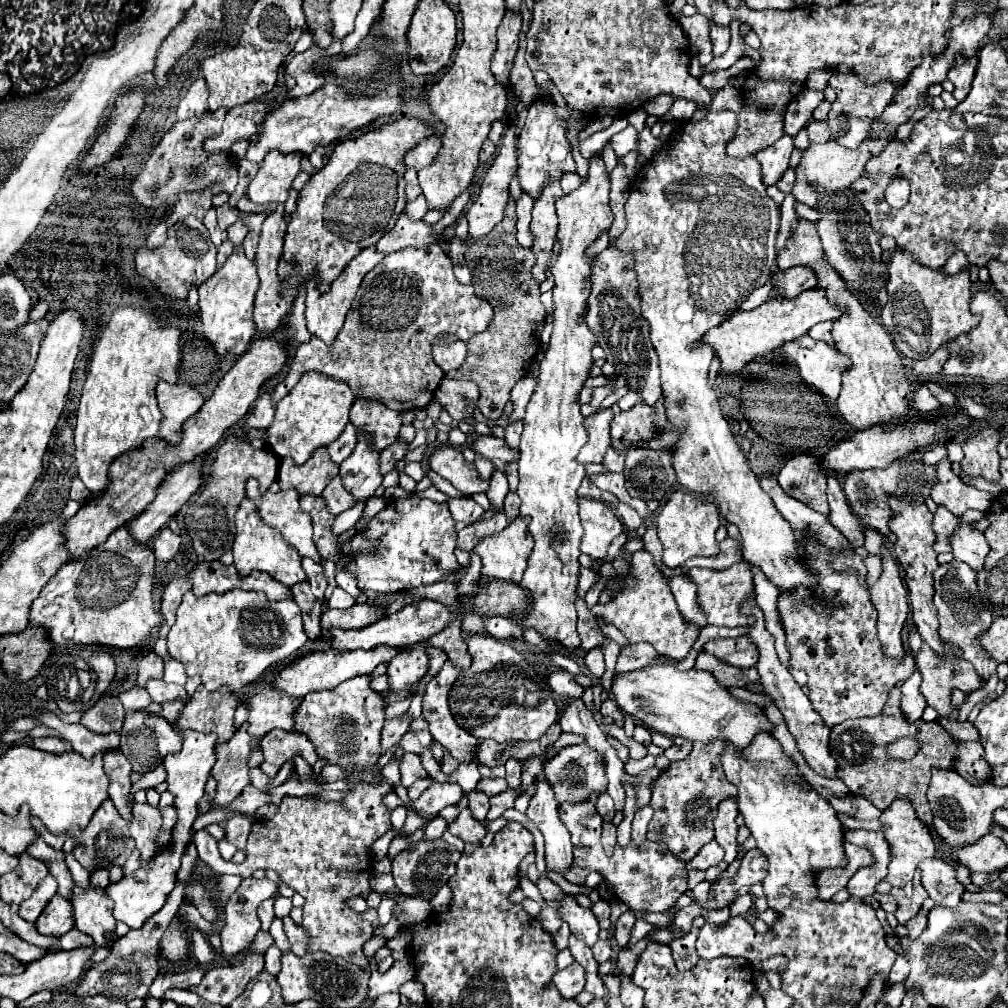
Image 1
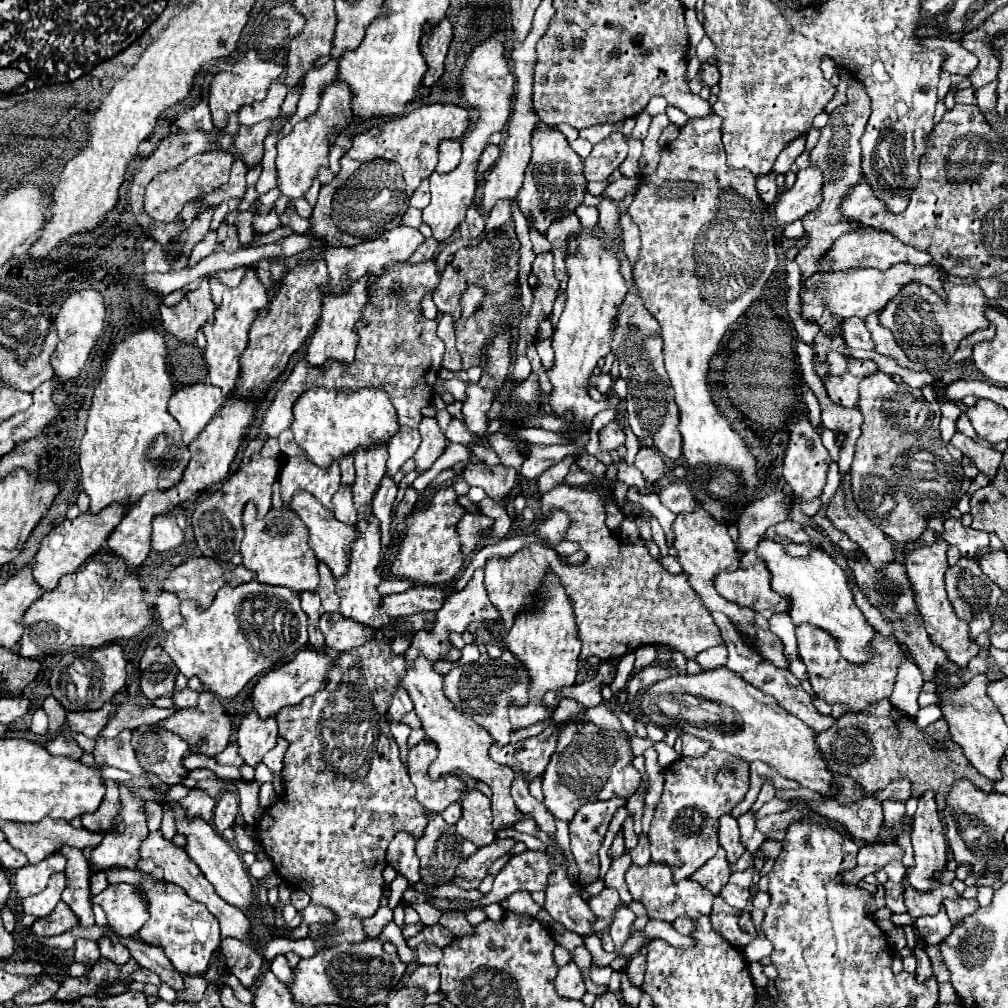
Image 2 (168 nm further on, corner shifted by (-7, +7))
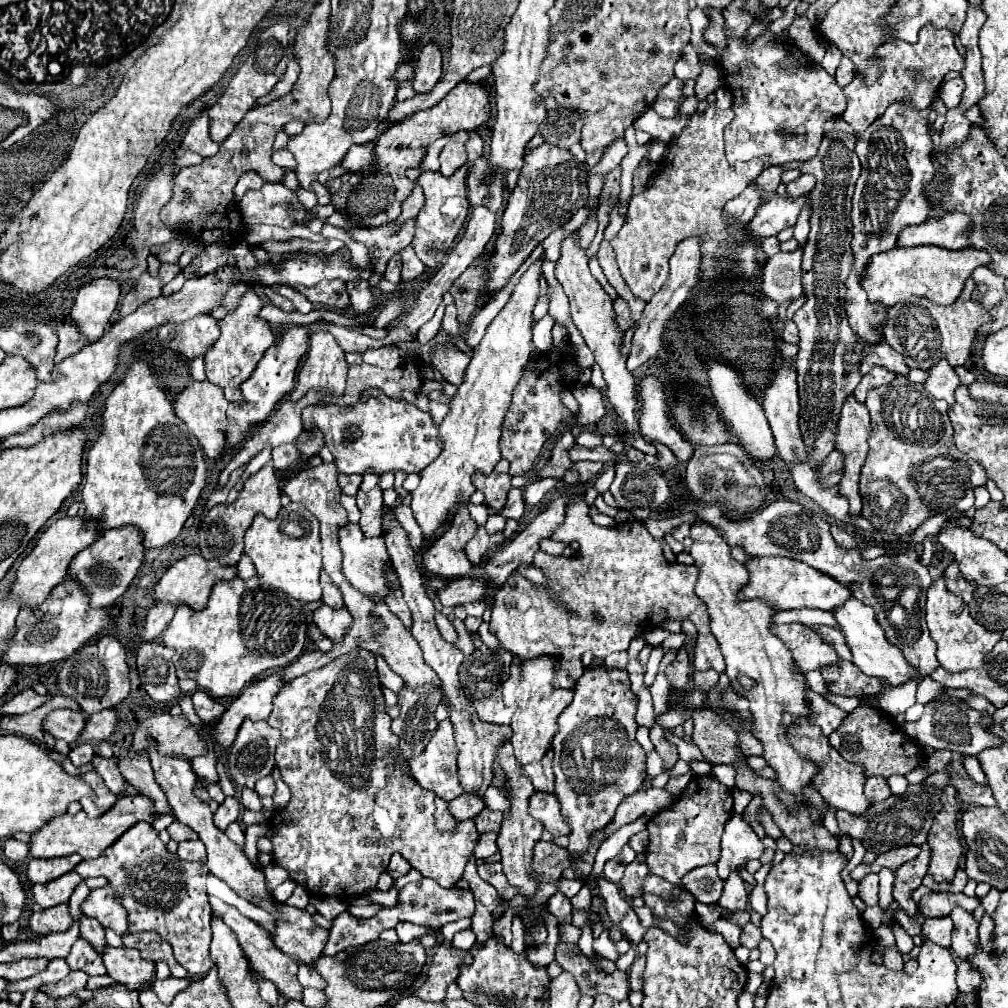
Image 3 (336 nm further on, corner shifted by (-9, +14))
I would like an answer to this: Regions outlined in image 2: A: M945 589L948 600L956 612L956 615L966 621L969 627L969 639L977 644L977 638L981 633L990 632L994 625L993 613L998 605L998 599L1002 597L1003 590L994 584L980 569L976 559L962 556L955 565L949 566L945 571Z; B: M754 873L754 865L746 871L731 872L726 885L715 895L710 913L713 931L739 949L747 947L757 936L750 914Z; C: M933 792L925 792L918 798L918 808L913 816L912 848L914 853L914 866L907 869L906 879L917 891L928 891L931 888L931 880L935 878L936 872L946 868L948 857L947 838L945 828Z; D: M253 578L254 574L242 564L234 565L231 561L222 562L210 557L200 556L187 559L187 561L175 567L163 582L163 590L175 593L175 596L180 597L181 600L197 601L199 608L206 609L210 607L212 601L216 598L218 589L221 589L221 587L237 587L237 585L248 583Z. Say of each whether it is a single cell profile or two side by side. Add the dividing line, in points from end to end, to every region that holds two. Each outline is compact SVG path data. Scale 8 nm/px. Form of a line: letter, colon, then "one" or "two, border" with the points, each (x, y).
A: one
B: two, border (719, 893), (731, 906), (749, 909)
C: one
D: one

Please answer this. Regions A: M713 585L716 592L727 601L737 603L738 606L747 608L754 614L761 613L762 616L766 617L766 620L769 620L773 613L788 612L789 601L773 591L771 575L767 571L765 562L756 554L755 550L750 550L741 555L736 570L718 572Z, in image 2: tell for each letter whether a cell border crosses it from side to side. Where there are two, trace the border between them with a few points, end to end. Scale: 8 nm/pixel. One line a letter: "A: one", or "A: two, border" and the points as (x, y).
A: one

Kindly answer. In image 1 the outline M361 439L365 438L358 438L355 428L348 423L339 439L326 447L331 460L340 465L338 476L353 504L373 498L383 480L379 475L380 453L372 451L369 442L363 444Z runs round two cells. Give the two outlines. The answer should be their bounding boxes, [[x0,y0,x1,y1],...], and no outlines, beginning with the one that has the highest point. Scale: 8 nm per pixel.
[[326,423,357,464],[338,438,383,504]]

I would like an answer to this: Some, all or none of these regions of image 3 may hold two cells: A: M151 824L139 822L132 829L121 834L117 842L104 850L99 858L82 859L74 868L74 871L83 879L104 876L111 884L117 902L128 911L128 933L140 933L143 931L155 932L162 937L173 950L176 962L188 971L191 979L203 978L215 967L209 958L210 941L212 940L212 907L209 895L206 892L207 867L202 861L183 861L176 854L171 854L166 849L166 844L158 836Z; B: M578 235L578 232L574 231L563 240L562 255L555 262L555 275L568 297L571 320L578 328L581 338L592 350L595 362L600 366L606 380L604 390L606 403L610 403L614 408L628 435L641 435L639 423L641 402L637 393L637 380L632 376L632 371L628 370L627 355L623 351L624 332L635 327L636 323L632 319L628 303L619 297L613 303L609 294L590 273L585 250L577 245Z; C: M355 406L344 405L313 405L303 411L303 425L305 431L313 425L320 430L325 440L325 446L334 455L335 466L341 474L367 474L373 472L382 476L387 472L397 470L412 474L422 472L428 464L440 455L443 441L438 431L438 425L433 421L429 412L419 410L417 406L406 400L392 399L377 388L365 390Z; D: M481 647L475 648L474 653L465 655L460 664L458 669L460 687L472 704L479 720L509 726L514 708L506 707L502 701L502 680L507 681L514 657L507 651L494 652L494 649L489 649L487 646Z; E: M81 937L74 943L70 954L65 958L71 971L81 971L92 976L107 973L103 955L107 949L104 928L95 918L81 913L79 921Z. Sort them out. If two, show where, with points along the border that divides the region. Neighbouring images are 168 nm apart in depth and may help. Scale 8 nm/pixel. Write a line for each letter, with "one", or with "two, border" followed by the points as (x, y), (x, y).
A: one
B: two, border (613, 303), (612, 309), (615, 322), (623, 332)
C: one
D: one
E: two, border (80, 937), (91, 946), (101, 956)

